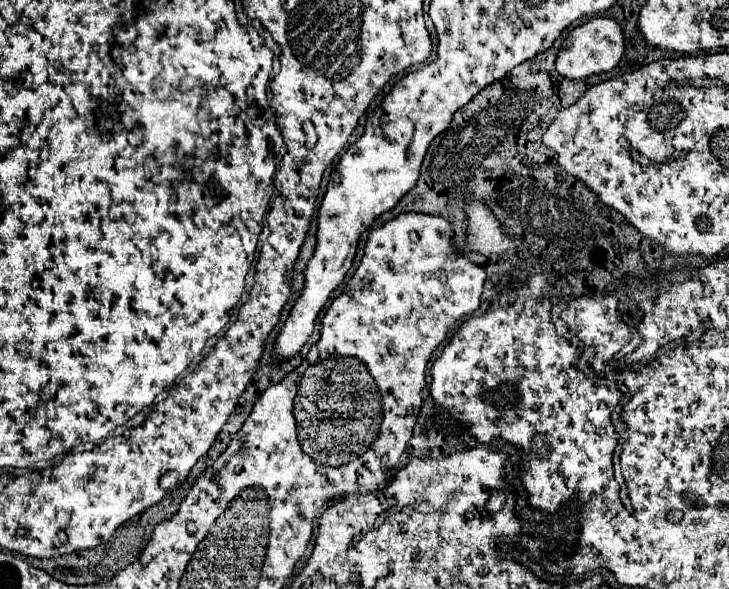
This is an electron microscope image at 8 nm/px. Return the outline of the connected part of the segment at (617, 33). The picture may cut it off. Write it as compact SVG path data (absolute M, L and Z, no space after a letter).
M594 17L588 23L578 25L568 33L568 37L562 41L554 67L562 77L578 81L596 73L612 71L620 63L622 55L624 55L624 35L620 25L610 17Z

